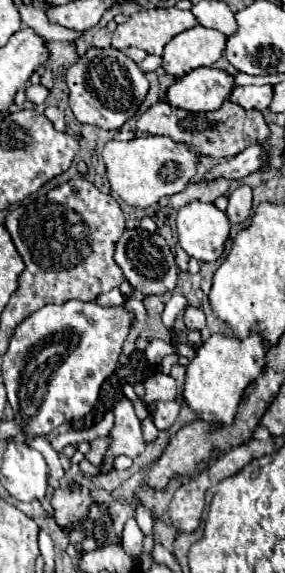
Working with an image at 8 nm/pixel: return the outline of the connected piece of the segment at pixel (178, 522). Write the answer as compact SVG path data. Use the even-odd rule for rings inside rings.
M188 480L172 496L170 522L180 532L194 532L200 526L202 512L204 512L204 492L198 488L196 480Z

